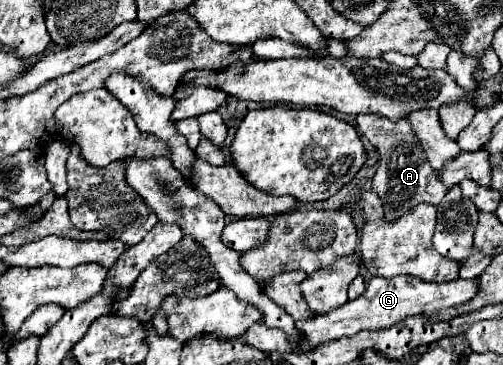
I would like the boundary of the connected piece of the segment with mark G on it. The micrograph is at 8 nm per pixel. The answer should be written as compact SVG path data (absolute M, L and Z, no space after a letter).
M397 275L391 279L371 277L361 297L347 301L339 309L333 309L309 321L297 321L297 329L305 337L305 349L313 349L321 343L327 343L339 337L351 337L363 329L387 329L411 315L429 315L433 311L463 305L465 301L475 297L475 293L477 293L477 281L465 281L465 279L427 283L417 277L405 277L405 275Z

